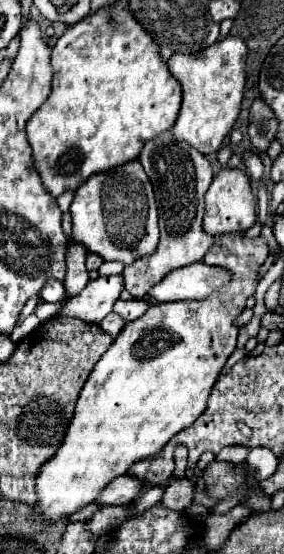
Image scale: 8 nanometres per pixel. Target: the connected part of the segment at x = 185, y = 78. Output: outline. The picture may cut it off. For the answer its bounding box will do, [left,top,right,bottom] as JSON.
[167,35,247,155]

